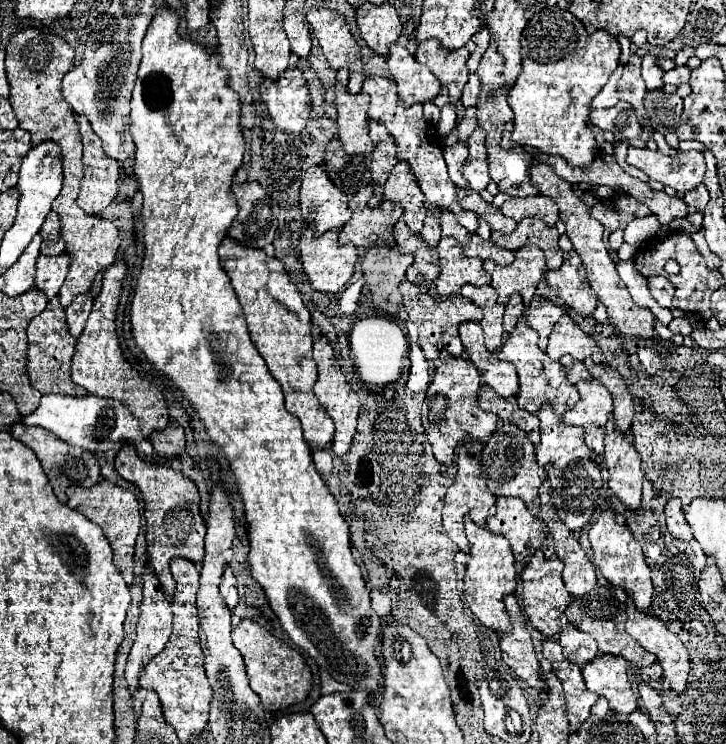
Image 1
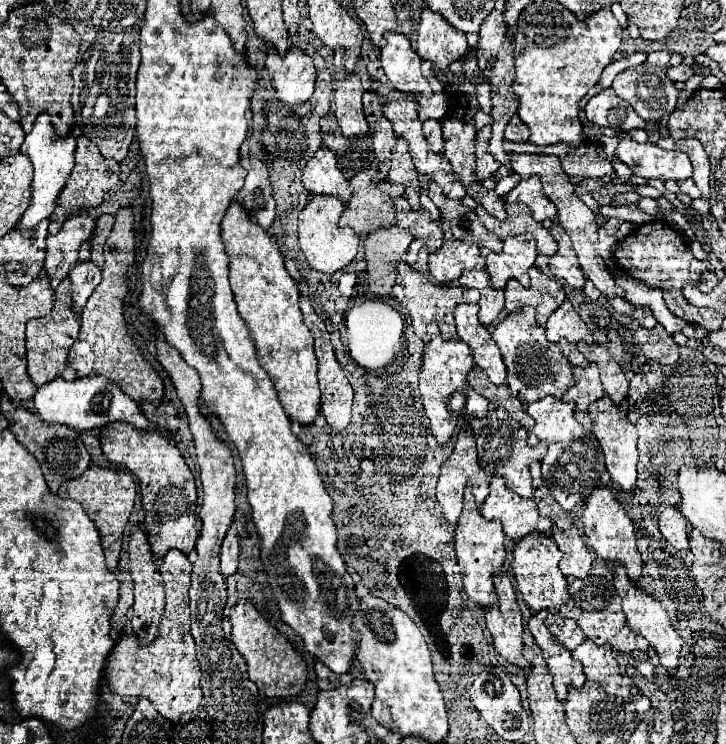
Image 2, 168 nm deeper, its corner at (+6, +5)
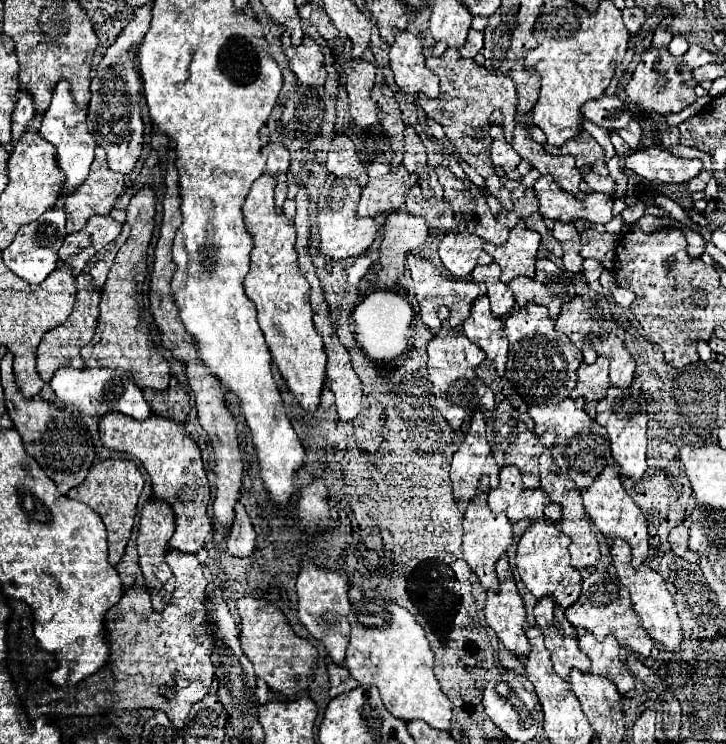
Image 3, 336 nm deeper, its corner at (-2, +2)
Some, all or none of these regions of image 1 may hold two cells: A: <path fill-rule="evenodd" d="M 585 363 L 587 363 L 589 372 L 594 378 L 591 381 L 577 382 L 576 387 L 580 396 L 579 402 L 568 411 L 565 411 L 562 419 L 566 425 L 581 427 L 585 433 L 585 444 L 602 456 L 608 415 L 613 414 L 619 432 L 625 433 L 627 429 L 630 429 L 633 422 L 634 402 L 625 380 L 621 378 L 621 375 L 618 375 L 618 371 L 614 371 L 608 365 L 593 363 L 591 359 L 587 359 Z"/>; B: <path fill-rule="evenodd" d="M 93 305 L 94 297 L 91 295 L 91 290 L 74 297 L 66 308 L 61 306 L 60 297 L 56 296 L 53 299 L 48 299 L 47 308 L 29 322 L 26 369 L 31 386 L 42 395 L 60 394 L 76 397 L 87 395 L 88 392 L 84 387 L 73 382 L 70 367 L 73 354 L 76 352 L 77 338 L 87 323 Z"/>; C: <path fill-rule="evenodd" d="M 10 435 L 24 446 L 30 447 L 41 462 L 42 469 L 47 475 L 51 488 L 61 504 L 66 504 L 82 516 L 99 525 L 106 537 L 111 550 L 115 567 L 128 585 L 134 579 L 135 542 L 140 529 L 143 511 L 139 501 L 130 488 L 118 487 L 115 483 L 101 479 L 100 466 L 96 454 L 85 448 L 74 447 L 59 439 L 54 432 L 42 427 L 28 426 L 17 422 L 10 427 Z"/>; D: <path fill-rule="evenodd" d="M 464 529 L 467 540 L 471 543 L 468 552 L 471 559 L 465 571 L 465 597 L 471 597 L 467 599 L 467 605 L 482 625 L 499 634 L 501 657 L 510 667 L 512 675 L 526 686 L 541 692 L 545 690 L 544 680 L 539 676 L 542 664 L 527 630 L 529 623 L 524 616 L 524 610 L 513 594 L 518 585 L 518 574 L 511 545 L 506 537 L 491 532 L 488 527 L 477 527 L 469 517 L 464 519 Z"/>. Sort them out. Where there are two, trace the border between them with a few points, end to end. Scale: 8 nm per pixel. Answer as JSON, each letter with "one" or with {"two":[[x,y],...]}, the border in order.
{"A":{"two":[[594,378],[611,395],[612,413]]},"B":{"two":[[65,308],[66,325],[76,338]]},"C":{"two":[[100,478],[92,486],[71,485],[65,491],[66,503]]},"D":{"two":[[512,594],[507,594],[502,599],[511,626],[508,631],[500,631],[498,633]]}}

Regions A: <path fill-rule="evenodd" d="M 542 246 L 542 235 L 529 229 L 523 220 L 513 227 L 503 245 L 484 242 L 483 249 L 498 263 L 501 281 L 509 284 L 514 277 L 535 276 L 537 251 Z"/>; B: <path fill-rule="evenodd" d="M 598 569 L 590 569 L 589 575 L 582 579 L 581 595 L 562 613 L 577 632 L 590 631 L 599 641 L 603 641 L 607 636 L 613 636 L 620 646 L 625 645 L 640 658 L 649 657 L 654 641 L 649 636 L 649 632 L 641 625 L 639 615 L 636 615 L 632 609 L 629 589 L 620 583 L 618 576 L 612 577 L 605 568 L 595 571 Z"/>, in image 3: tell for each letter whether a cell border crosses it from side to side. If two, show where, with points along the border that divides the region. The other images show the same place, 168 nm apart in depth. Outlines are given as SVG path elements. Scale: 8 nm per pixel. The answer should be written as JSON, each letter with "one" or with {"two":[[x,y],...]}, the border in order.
{"A":"one","B":"one"}

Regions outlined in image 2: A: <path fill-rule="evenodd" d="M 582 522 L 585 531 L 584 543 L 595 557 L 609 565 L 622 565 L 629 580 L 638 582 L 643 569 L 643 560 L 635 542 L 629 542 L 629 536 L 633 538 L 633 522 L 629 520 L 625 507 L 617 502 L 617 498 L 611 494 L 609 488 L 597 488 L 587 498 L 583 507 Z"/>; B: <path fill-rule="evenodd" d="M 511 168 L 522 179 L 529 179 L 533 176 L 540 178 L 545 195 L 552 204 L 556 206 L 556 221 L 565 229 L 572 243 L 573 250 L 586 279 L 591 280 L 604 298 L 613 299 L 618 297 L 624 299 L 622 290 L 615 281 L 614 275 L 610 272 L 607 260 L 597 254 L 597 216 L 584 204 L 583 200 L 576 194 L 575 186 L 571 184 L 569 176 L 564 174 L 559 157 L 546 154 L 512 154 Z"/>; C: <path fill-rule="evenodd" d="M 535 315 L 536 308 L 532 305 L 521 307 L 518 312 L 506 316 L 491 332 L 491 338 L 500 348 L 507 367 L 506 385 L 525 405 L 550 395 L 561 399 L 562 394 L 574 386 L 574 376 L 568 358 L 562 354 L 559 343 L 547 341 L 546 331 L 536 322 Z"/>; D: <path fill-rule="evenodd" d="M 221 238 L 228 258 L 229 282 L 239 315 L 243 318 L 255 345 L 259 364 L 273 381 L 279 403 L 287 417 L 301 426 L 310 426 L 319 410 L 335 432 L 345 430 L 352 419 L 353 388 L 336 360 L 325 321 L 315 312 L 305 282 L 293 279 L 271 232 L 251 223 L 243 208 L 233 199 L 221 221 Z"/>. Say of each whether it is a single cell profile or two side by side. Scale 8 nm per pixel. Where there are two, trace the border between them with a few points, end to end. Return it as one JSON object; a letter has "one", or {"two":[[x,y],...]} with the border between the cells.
{"A":"one","B":"one","C":"one","D":{"two":[[299,282],[298,305],[302,320],[313,339],[321,409]]}}

